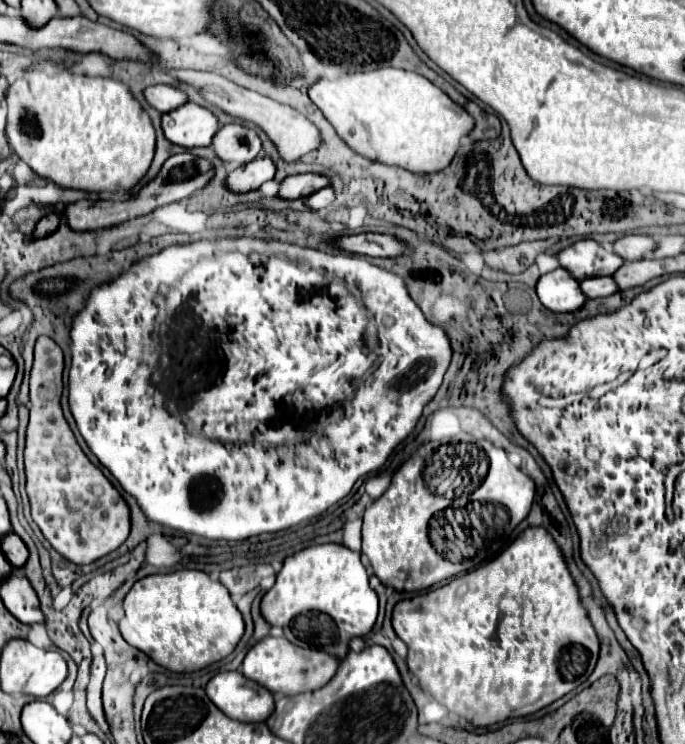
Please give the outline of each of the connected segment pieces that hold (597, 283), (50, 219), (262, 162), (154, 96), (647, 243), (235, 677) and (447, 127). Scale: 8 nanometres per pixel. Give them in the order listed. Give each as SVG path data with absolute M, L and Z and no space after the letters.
M601 277L601 279L583 279L581 281L581 289L587 297L607 297L611 293L617 293L615 283L611 281L611 277Z
M55 211L55 213L49 213L49 215L45 215L37 225L35 225L35 231L33 231L33 235L31 235L31 239L39 239L39 237L45 237L45 235L49 235L49 233L53 233L55 229L57 229L57 225L59 225L59 221L61 221L61 215Z
M259 155L255 161L231 171L225 177L225 187L231 193L249 193L259 189L265 181L273 179L273 175L275 175L273 161L265 155Z
M155 85L155 87L147 87L143 91L145 101L155 107L159 113L167 113L179 105L183 105L187 101L187 95L171 85Z
M625 235L613 243L613 251L619 253L625 261L643 259L645 255L653 253L655 249L657 249L657 243L645 235Z
M239 671L215 675L205 687L209 699L231 719L259 723L275 709L273 693L259 683L243 677Z
M377 69L367 73L349 73L337 81L317 81L309 87L311 101L323 111L325 119L335 127L337 135L359 155L385 165L397 165L411 173L439 173L449 167L459 143L475 127L475 119L463 107L451 101L439 87L423 75L401 69Z

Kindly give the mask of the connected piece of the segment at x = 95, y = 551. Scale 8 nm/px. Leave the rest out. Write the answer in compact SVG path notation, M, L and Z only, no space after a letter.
M39 337L31 369L29 427L25 443L25 477L31 503L31 517L51 547L75 565L93 563L115 551L131 531L131 509L119 491L109 483L81 451L61 411L63 351L49 337Z

